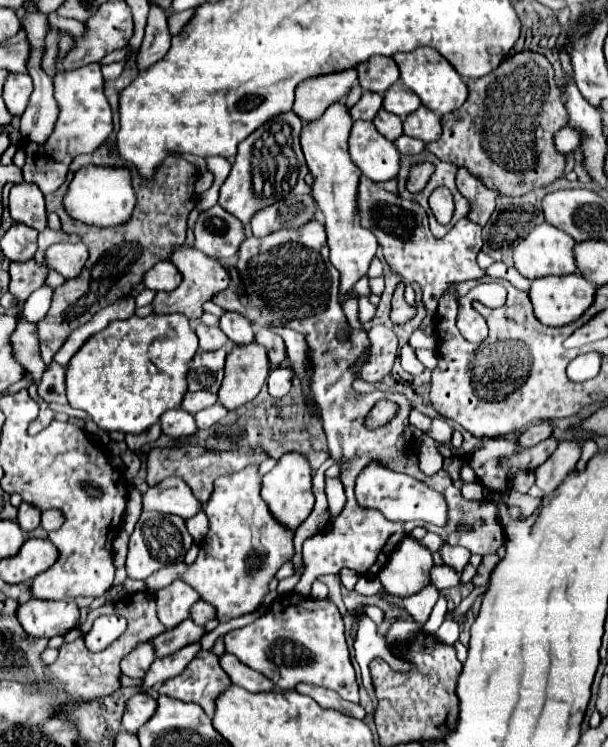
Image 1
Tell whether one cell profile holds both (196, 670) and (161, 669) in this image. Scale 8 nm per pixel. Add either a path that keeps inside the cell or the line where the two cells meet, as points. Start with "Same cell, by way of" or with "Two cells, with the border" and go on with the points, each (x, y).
Two cells, with the border (161, 683), (179, 676), (201, 650)

